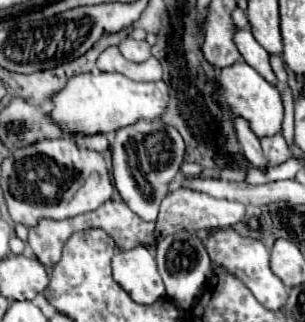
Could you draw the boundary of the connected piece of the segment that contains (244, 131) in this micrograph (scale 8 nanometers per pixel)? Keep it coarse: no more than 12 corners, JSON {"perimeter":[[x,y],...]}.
{"perimeter":[[234,118],[244,158],[254,168],[266,170],[260,140],[248,122]]}

